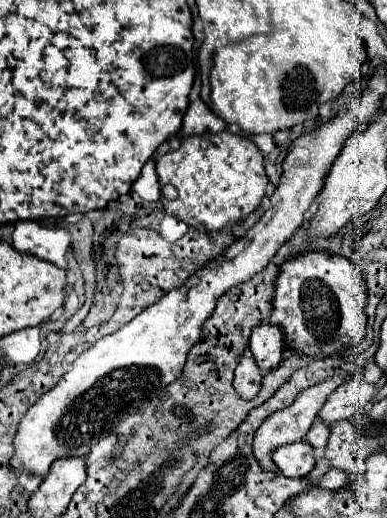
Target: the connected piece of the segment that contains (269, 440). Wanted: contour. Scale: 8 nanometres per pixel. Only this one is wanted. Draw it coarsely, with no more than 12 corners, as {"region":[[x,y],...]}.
{"region":[[352,375],[308,387],[288,409],[276,411],[254,435],[254,457],[264,471],[280,443],[308,435],[326,397]]}

